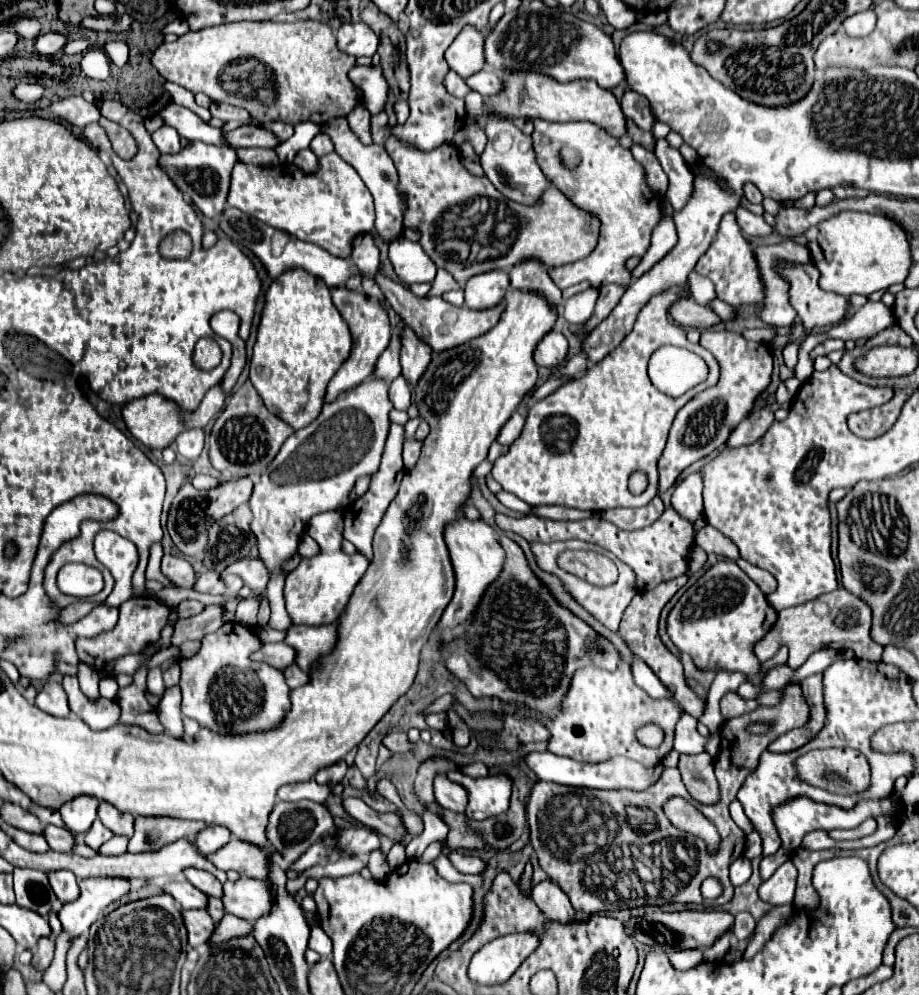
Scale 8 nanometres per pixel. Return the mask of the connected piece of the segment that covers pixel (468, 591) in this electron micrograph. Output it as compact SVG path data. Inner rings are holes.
M455 520L453 524L447 526L445 530L445 540L447 540L447 548L449 548L449 554L451 554L451 562L453 562L453 568L455 568L455 576L457 576L457 586L455 586L455 596L453 600L449 602L449 606L445 608L437 628L435 628L435 638L437 638L437 644L443 642L441 638L441 630L445 628L455 628L459 624L465 624L469 620L473 620L477 608L479 608L479 602L481 598L485 596L487 588L497 580L497 576L501 574L503 570L503 564L505 564L505 550L503 546L499 544L497 536L495 536L495 530L485 524L483 520Z

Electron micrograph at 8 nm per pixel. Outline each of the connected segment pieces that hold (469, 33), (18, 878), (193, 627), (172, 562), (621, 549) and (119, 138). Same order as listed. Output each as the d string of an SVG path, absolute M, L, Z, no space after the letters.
M467 24L445 52L451 70L455 70L463 78L479 72L485 66L483 42L485 42L483 34L475 26Z
M15 868L13 884L15 884L17 904L23 908L29 908L41 916L47 916L53 910L53 906L57 904L57 898L49 884L49 878L41 870Z
M207 606L205 612L193 618L179 618L173 632L173 644L181 646L185 640L201 640L205 634L215 632L223 624L223 608Z
M171 554L163 556L163 560L161 560L161 572L167 574L179 586L189 586L191 588L193 582L195 582L195 572L193 572L191 564L187 560L171 556Z
M672 507L666 508L661 517L652 525L630 532L619 530L611 522L603 520L601 516L591 516L587 520L549 520L549 518L541 518L535 514L521 516L521 518L497 514L495 520L501 530L511 530L529 542L549 544L551 540L571 540L571 538L593 542L593 544L613 552L619 560L623 560L625 564L629 564L635 570L637 586L641 592L651 590L665 580L685 574L687 558L689 558L689 552L693 546L693 524L679 516Z
M101 118L101 120L103 120L103 124L105 124L103 128L105 128L116 154L121 158L133 158L135 154L127 154L127 152L137 152L131 134L129 137L127 130L111 120L107 120L107 118Z

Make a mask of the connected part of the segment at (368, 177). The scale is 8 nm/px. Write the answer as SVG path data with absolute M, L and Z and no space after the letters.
M345 118L333 120L333 122L329 120L329 124L325 124L323 130L325 130L325 134L331 136L337 154L341 154L357 170L357 174L361 176L361 180L365 182L365 186L373 194L373 200L375 200L375 230L377 230L377 234L383 240L395 240L395 238L399 238L403 234L405 194L401 196L401 192L397 188L399 186L399 176L397 176L395 164L389 158L387 150L383 146L377 146L377 144L371 144L371 146L361 144L359 138L351 132L351 128L349 128L349 124L347 124Z

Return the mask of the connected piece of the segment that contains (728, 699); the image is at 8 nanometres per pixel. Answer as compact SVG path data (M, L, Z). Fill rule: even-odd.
M727 692L723 698L721 698L721 714L723 718L733 718L733 716L741 716L745 712L751 712L753 708L757 708L757 700L745 700L741 698L737 692Z

